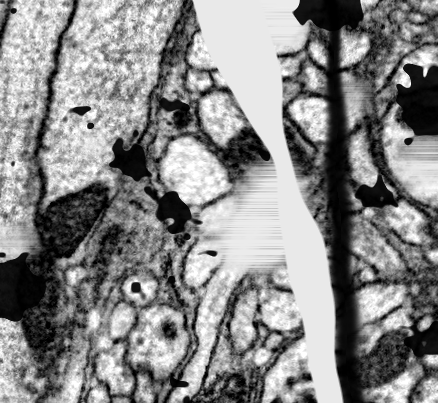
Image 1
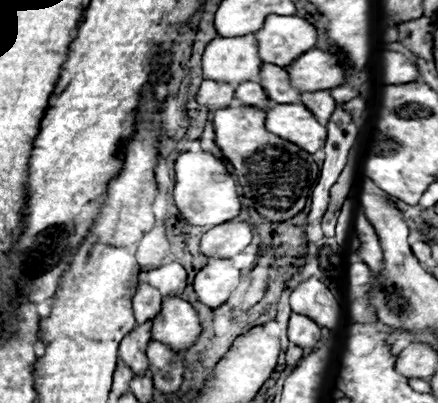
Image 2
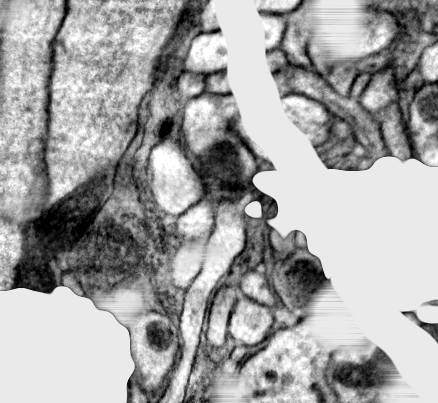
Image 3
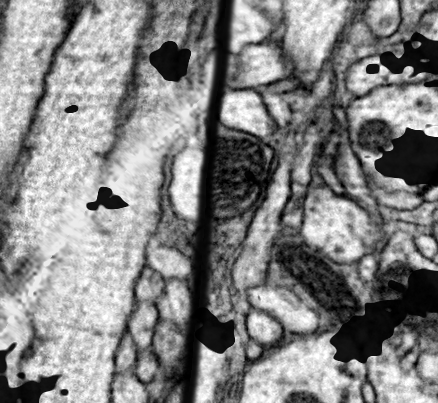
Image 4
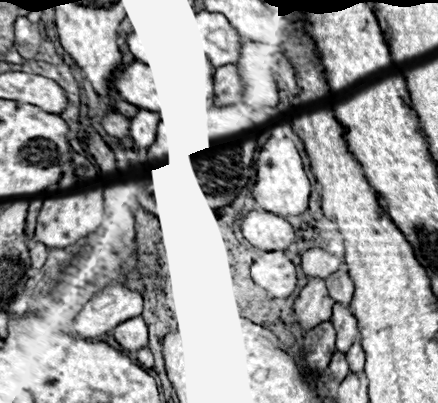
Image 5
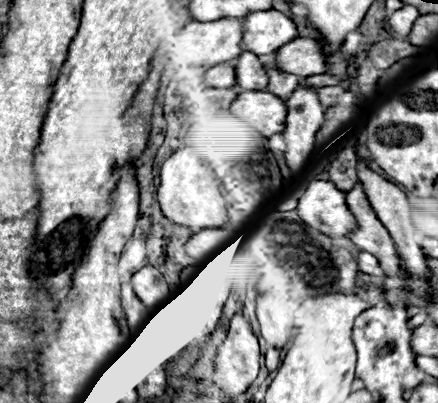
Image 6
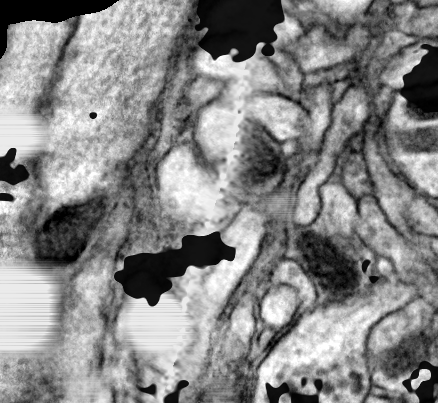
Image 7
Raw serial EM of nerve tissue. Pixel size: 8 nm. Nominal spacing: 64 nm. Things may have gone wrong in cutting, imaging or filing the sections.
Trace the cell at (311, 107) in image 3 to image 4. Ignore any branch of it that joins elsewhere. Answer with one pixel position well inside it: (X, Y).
(243, 111)

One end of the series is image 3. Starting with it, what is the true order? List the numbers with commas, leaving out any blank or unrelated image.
3, 1, 7, 6, 2, 5, 4

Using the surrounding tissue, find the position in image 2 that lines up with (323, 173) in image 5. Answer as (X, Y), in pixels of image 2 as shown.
(147, 188)

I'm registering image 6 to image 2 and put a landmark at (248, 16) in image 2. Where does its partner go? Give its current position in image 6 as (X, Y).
(223, 3)

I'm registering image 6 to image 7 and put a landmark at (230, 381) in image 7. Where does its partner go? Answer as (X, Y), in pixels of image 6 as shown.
(238, 402)

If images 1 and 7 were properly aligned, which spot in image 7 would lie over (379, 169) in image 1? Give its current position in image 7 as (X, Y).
(392, 160)

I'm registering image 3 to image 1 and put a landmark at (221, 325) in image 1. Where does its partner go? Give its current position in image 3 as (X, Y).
(199, 335)

